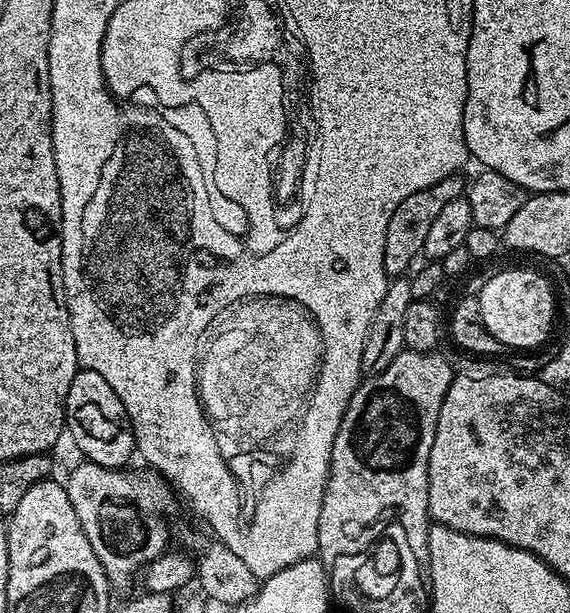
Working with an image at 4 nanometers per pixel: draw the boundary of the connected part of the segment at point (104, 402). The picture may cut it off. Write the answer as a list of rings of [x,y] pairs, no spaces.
[[[78,370],[77,375],[71,381],[71,389],[67,389],[67,401],[65,402],[65,426],[67,435],[73,438],[73,443],[82,451],[84,458],[90,463],[98,463],[104,467],[112,467],[121,469],[126,466],[125,463],[129,458],[135,455],[135,440],[133,432],[125,418],[125,410],[123,409],[123,401],[119,401],[119,397],[115,397],[115,389],[111,389],[107,385],[107,381],[103,381],[103,377],[99,377],[99,373],[94,371]]]

